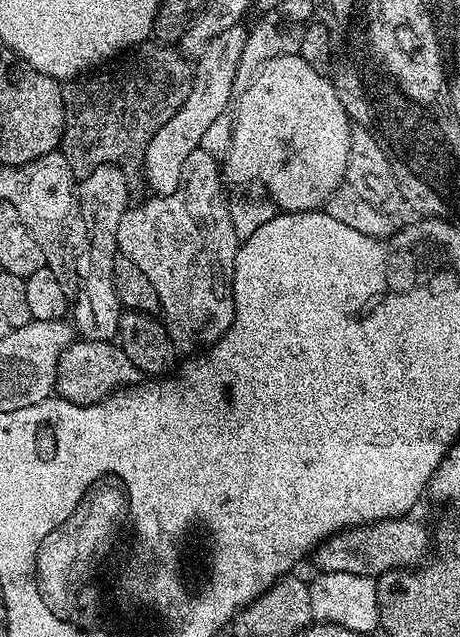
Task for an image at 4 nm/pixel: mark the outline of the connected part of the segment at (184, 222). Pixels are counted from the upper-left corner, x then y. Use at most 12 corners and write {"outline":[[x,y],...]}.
{"outline":[[212,153],[128,207],[119,252],[180,353],[235,317],[233,230]]}

